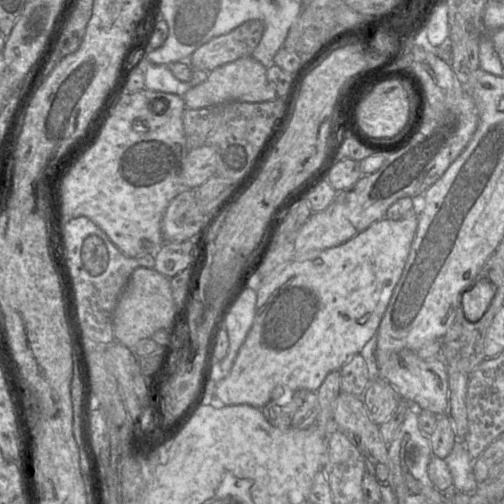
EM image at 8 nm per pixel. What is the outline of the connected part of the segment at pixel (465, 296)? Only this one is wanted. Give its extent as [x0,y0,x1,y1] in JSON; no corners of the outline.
[462,279,496,322]

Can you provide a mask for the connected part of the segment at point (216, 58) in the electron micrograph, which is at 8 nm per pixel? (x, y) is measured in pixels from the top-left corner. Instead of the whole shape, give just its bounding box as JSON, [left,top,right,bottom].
[187,20,264,72]

